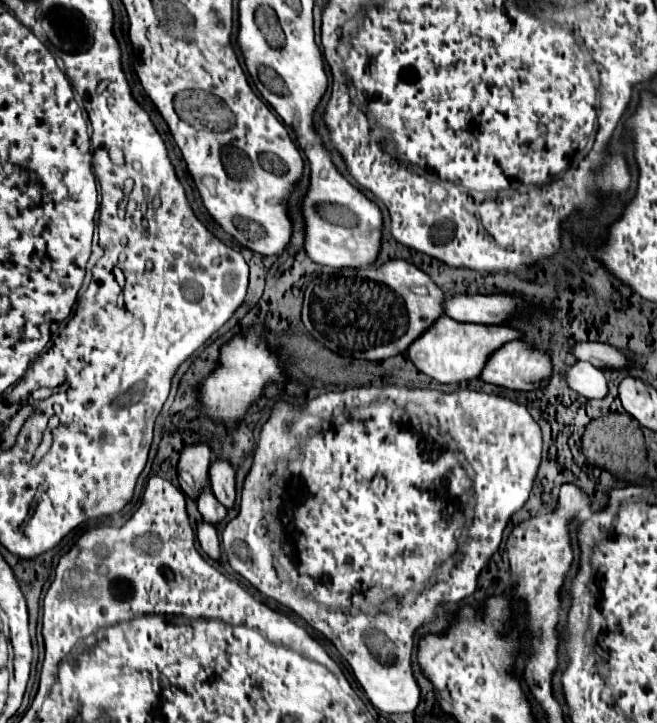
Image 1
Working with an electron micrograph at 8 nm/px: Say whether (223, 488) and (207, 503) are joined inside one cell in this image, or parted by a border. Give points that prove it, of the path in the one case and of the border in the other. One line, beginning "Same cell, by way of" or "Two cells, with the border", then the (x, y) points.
Two cells, with the border (209, 484), (216, 499), (224, 507), (227, 507), (227, 510)

